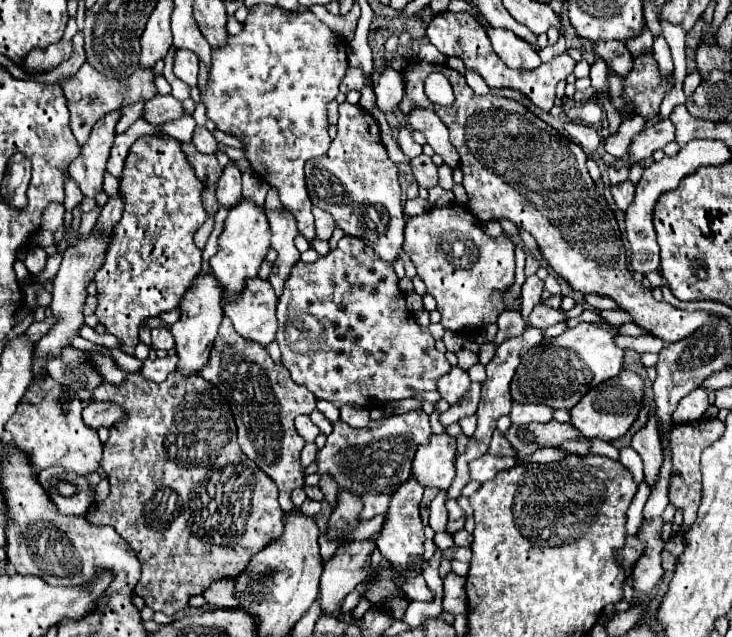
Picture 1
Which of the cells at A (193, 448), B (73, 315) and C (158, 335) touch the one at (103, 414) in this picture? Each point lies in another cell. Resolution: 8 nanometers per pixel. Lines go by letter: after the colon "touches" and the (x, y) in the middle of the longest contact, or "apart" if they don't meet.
A: touches (112, 403)
B: apart
C: apart

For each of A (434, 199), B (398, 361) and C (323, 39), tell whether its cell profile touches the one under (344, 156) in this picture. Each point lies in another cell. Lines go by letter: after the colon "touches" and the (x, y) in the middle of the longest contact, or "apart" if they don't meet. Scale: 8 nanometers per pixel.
A: apart
B: touches (371, 246)
C: touches (304, 172)

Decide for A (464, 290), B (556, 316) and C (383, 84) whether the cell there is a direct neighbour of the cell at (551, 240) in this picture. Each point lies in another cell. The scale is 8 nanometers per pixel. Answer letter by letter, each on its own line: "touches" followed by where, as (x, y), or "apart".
A: touches (473, 213)
B: apart
C: touches (403, 88)

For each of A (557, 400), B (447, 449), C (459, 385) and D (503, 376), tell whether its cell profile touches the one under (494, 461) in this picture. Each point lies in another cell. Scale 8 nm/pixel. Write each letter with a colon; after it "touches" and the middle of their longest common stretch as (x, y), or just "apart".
A: apart
B: apart
C: apart
D: touches (470, 463)

